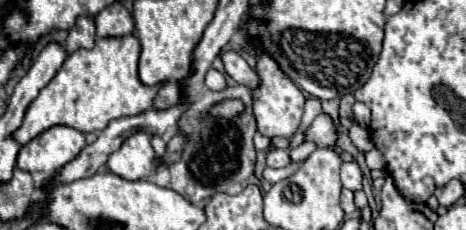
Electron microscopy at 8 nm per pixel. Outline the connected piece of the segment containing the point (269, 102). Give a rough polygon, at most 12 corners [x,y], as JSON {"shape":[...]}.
{"shape":[[259,56],[253,112],[269,140],[301,124],[303,92]]}

